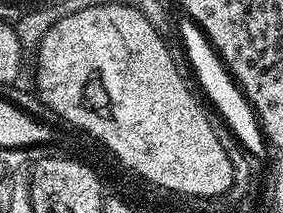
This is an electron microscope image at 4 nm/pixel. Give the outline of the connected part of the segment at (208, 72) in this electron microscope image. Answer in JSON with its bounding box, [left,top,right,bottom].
[178,17,267,155]

